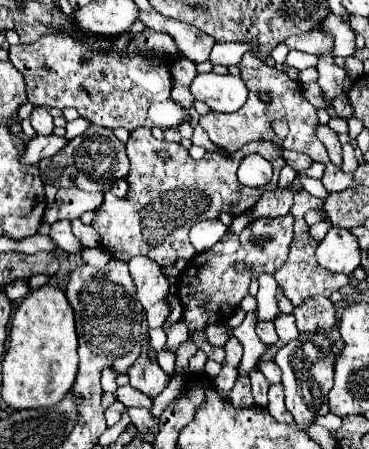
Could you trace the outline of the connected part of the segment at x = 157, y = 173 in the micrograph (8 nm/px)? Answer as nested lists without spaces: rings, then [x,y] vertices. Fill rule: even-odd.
[[[148,127],[134,129],[126,143],[126,151],[130,157],[130,173],[128,185],[130,191],[124,199],[114,197],[112,193],[104,195],[104,203],[96,211],[96,219],[92,227],[98,231],[102,245],[120,261],[128,263],[136,255],[150,257],[160,267],[172,267],[178,259],[192,259],[197,255],[188,239],[188,231],[200,219],[218,217],[222,211],[232,217],[256,205],[260,195],[268,189],[276,189],[280,169],[284,167],[282,157],[278,157],[280,147],[268,141],[248,143],[236,153],[222,155],[212,153],[204,155],[200,161],[194,161],[180,143],[168,143],[154,139]],[[158,153],[168,153],[168,159],[160,159]],[[240,153],[258,153],[264,159],[272,159],[274,175],[266,187],[246,187],[238,181],[236,171],[240,165]]]

